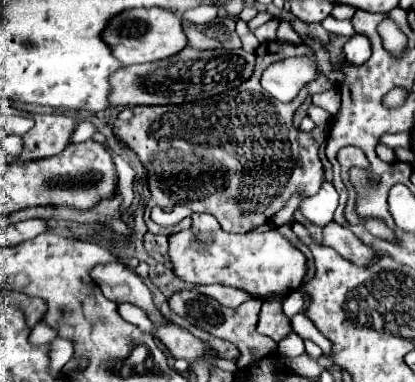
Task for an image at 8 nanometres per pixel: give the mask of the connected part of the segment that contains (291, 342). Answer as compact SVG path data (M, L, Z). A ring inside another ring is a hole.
M291 333L289 337L285 337L285 341L279 343L279 353L283 353L283 357L297 357L305 353L305 345L303 339L297 333Z

